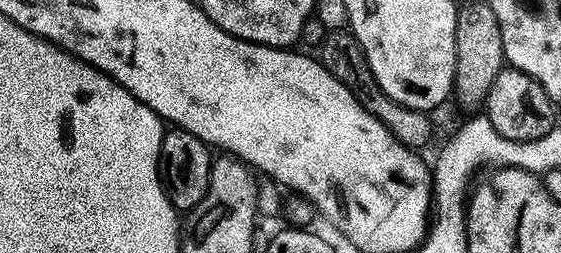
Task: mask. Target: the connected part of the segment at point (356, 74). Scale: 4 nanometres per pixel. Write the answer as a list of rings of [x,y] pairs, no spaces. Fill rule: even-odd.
[[[351,30],[327,32],[324,42],[318,48],[318,58],[325,69],[334,77],[338,77],[338,81],[342,81],[342,85],[346,85],[346,89],[350,89],[350,93],[354,93],[357,101],[371,115],[378,117],[378,121],[382,121],[382,125],[386,125],[386,129],[390,129],[392,136],[402,145],[421,149],[420,147],[426,146],[431,141],[432,123],[428,120],[431,119],[429,112],[410,109],[406,105],[394,101],[380,88],[378,81],[372,76],[372,70],[366,61],[364,51],[358,45],[356,38],[352,36]]]

